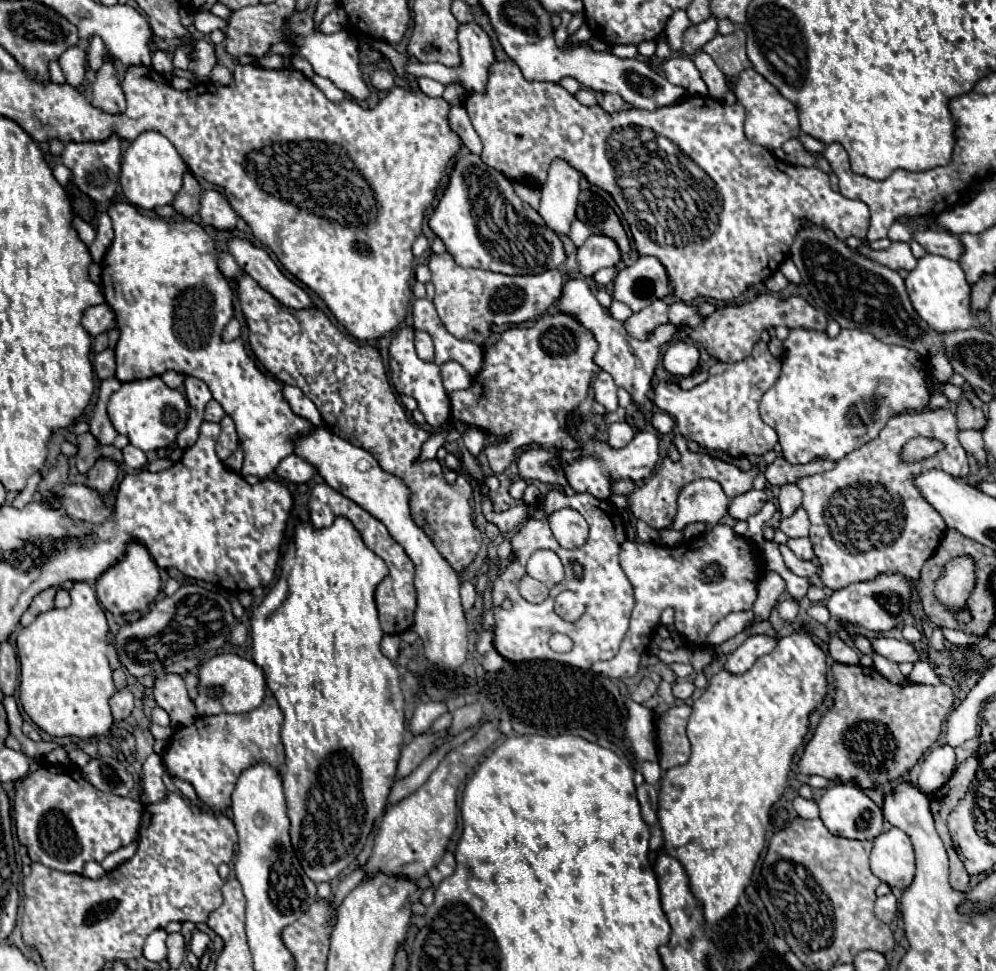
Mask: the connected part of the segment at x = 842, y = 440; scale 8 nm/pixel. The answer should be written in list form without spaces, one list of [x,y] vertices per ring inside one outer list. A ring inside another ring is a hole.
[[[807,328],[789,330],[783,348],[785,358],[781,378],[763,394],[759,414],[761,420],[779,434],[783,458],[791,464],[807,464],[819,458],[837,462],[853,450],[861,448],[865,442],[879,436],[879,430],[891,416],[905,414],[909,410],[921,412],[929,406],[929,372],[925,360],[911,348],[883,344],[869,332],[861,330],[841,330],[835,338],[829,338],[827,332]]]

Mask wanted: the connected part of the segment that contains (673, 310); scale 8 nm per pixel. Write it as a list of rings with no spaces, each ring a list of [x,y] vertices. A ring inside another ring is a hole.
[[[673,302],[669,304],[669,320],[673,324],[685,324],[687,328],[695,328],[697,324],[703,322],[703,318],[697,312],[697,306],[685,304],[685,302]]]

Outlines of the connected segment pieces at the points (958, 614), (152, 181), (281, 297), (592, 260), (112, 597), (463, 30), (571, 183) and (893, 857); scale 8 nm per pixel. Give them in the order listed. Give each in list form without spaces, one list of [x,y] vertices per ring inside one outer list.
[[[955,556],[945,564],[941,576],[935,582],[933,594],[937,602],[945,606],[959,624],[971,622],[967,600],[973,594],[975,580],[975,560],[971,556]]]
[[[143,132],[133,142],[129,142],[123,154],[121,188],[131,204],[143,210],[153,210],[155,206],[163,206],[173,200],[173,196],[181,188],[185,170],[187,170],[185,162],[165,136],[161,136],[159,132]]]
[[[231,238],[227,242],[227,250],[235,258],[235,262],[259,286],[269,290],[281,304],[285,304],[289,308],[309,308],[309,306],[313,306],[307,292],[303,288],[299,288],[295,282],[291,282],[287,276],[283,276],[279,266],[271,260],[271,256],[263,248],[251,244],[245,238]]]
[[[591,234],[585,244],[577,250],[577,264],[579,272],[585,276],[585,280],[591,280],[593,274],[607,266],[617,266],[621,260],[619,246],[613,238],[603,234]]]
[[[129,542],[125,548],[125,554],[119,562],[109,566],[99,578],[97,578],[97,598],[99,602],[113,614],[127,614],[135,610],[147,610],[149,604],[155,600],[155,596],[161,590],[161,578],[159,568],[153,562],[149,550],[139,542]]]
[[[463,24],[463,26],[459,26],[459,36],[457,38],[459,38],[459,44],[461,44],[461,60],[463,60],[463,64],[459,68],[447,68],[443,64],[433,64],[433,62],[431,64],[407,62],[407,66],[405,66],[407,76],[413,76],[413,78],[427,76],[427,78],[433,78],[433,80],[437,80],[441,84],[449,84],[451,80],[459,80],[467,88],[467,92],[471,92],[471,94],[483,94],[485,88],[487,88],[489,68],[495,62],[495,52],[493,52],[491,38],[477,24]]]
[[[555,158],[551,162],[549,176],[541,186],[539,214],[557,234],[569,234],[581,192],[579,182],[581,172],[577,172],[567,160]]]
[[[891,828],[873,840],[871,872],[891,888],[907,888],[915,876],[915,856],[909,836]]]

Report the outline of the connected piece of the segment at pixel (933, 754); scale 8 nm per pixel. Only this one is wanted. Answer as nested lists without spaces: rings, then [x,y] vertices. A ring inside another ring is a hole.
[[[943,744],[933,748],[921,762],[917,786],[925,793],[939,790],[955,770],[955,752],[951,746]]]

